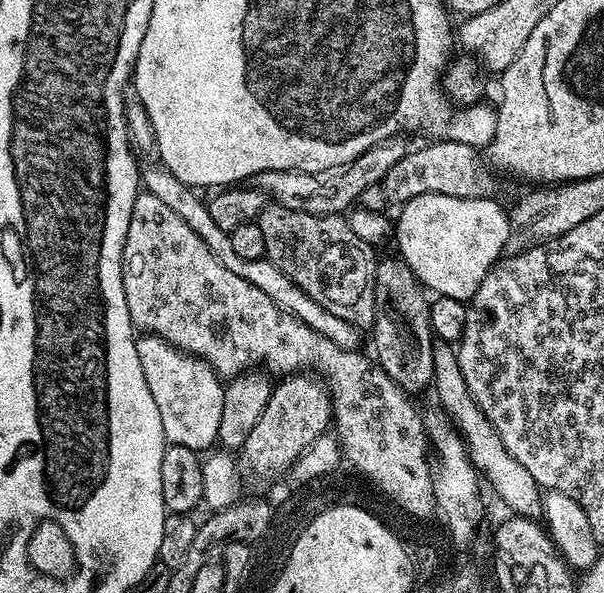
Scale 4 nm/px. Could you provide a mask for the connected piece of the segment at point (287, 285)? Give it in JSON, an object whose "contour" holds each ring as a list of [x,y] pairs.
{"contour":[[[156,164],[148,169],[145,167],[141,171],[140,180],[145,191],[155,194],[160,202],[170,207],[178,217],[184,218],[184,222],[188,222],[188,226],[192,226],[192,230],[196,230],[196,234],[200,234],[200,238],[206,243],[208,250],[212,250],[212,254],[216,254],[216,258],[220,262],[224,262],[224,266],[228,266],[228,270],[232,270],[232,274],[240,274],[240,278],[244,278],[244,282],[252,282],[252,286],[256,286],[256,290],[264,290],[264,294],[268,294],[268,298],[272,298],[272,302],[276,302],[276,306],[280,306],[283,312],[290,312],[300,322],[312,326],[312,330],[316,330],[316,334],[324,334],[324,338],[328,338],[328,342],[336,342],[336,346],[340,346],[344,350],[358,350],[363,347],[363,333],[355,324],[344,318],[336,318],[336,314],[324,310],[324,306],[320,306],[320,302],[308,298],[308,294],[304,294],[304,290],[300,290],[300,286],[296,286],[296,282],[292,282],[292,278],[285,276],[272,261],[265,258],[261,260],[240,258],[240,254],[236,254],[236,250],[232,250],[229,235],[222,232],[220,226],[216,226],[216,222],[212,222],[212,214],[207,201],[201,200],[198,197],[201,195],[189,184],[180,182],[180,178],[176,178],[176,174],[172,174],[164,166]]]}

